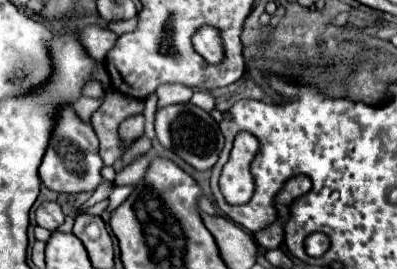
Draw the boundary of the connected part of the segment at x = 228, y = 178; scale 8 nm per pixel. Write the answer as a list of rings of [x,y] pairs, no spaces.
[[[240,132],[234,140],[234,148],[228,164],[220,176],[220,190],[228,204],[246,204],[254,196],[254,176],[250,164],[258,152],[260,144],[254,134]]]

